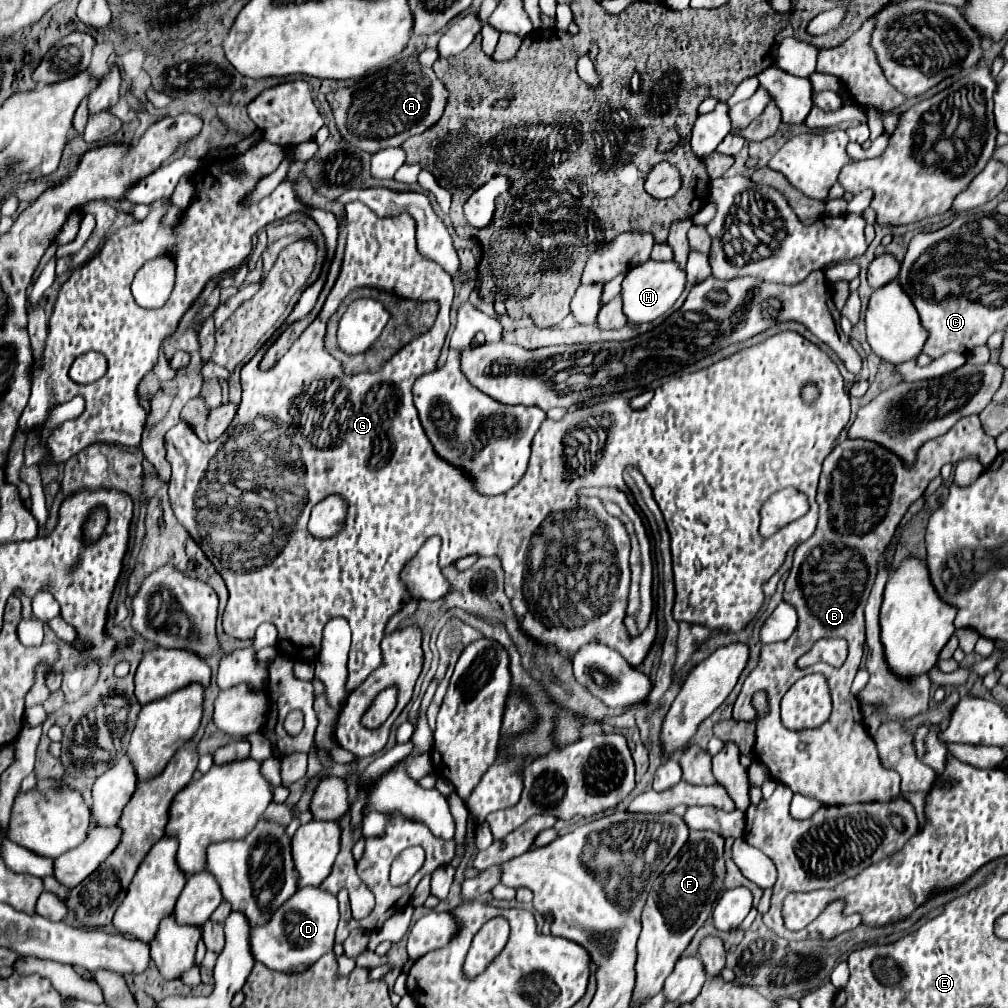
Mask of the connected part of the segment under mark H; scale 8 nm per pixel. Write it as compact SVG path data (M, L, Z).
M648 260L636 268L632 268L624 282L622 282L622 310L630 324L644 324L660 318L664 312L668 312L678 296L682 294L686 286L686 272L676 266L676 262L656 262Z

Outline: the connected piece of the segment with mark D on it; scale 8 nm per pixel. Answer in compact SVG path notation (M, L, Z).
M308 886L304 890L298 890L288 902L284 902L284 906L274 912L266 926L252 928L252 954L258 962L266 964L272 970L300 972L334 948L334 932L338 920L340 910L336 896L322 892L320 887Z

